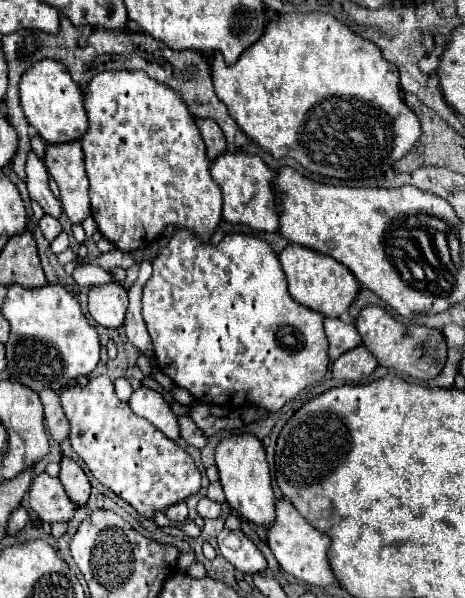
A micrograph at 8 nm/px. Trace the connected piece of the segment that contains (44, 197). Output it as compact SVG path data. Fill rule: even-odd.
M29 152L27 156L27 190L29 190L31 200L35 200L45 210L45 214L55 216L55 218L61 216L63 212L61 202L49 190L45 164L41 158L35 156L35 152Z

